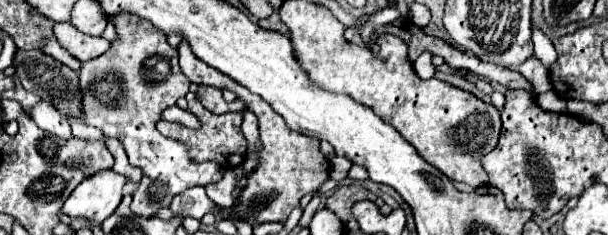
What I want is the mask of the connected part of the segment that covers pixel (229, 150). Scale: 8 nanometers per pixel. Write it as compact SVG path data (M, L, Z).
M191 100L188 102L188 110L194 112L200 120L202 120L202 126L198 130L190 130L178 122L166 122L166 120L160 120L158 122L158 130L168 136L168 138L176 138L176 140L182 140L190 146L190 156L196 160L196 162L204 162L204 160L214 160L218 162L222 168L230 168L234 166L228 156L234 154L234 152L240 152L240 154L246 154L246 138L244 134L240 132L240 124L242 124L241 112L228 112L222 115L214 115L212 112L208 112L207 109L202 106L197 100Z

